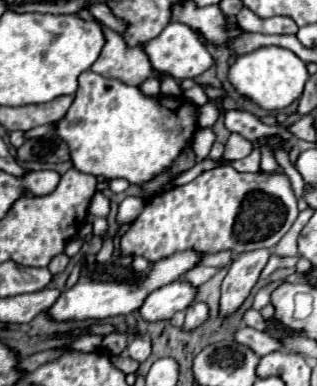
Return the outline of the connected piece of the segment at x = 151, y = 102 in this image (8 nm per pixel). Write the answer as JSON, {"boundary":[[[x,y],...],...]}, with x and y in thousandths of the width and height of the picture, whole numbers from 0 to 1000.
{"boundary":[[[262,184],[243,215],[249,225],[237,236],[218,288],[186,313],[167,319],[167,339],[211,370],[224,391],[237,438],[325,464],[388,459],[407,474],[445,479],[451,469],[470,469],[495,448],[521,443],[552,417],[552,407],[603,370],[609,345],[621,334],[621,308],[615,308],[615,272],[596,267],[590,256],[527,246],[464,251],[438,236],[438,225],[394,220],[369,205],[319,199],[293,184]]]}

